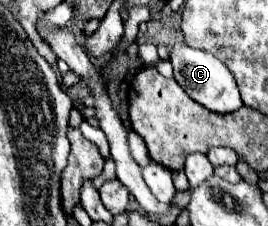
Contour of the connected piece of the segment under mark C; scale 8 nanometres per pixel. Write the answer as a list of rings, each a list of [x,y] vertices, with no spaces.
[[[173,46],[171,48],[171,64],[173,64],[177,84],[201,106],[205,106],[213,112],[219,112],[219,114],[227,114],[227,112],[233,112],[235,108],[243,106],[235,78],[231,76],[227,66],[215,54],[195,50],[189,46],[187,48],[185,46]]]

